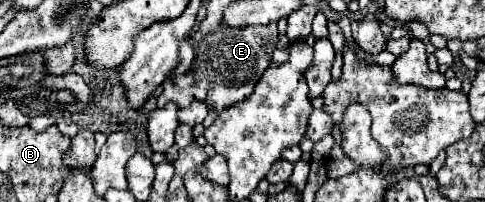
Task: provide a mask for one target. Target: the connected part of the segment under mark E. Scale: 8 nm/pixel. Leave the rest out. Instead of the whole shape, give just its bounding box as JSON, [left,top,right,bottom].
[163,23,277,111]

